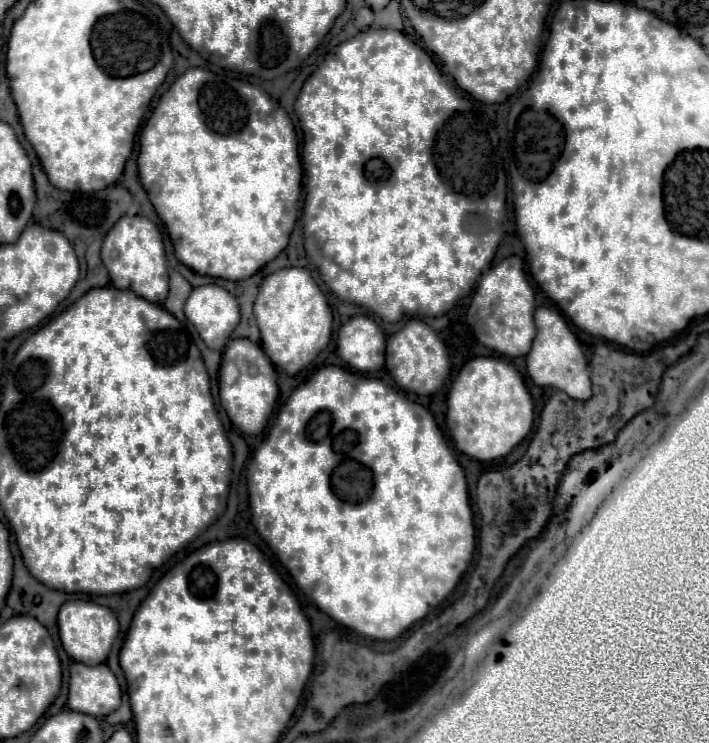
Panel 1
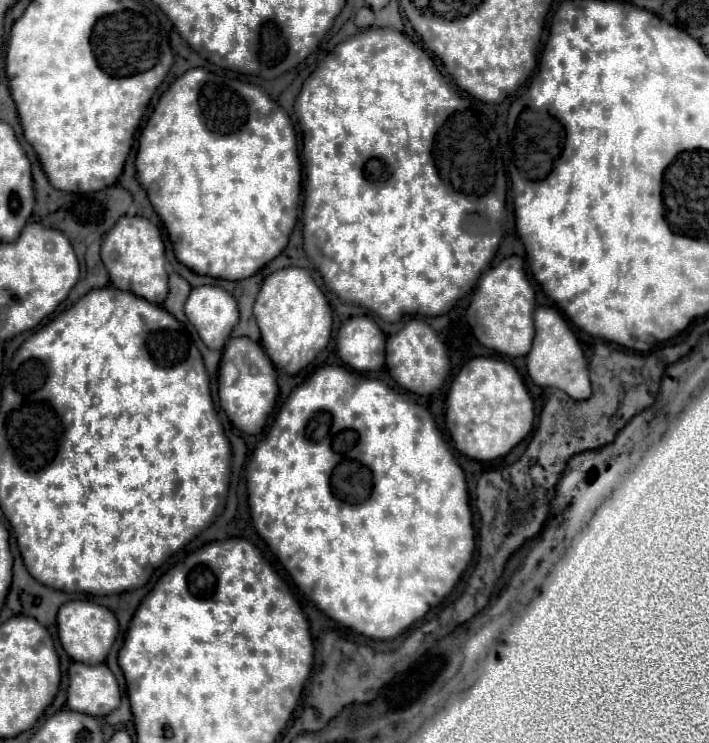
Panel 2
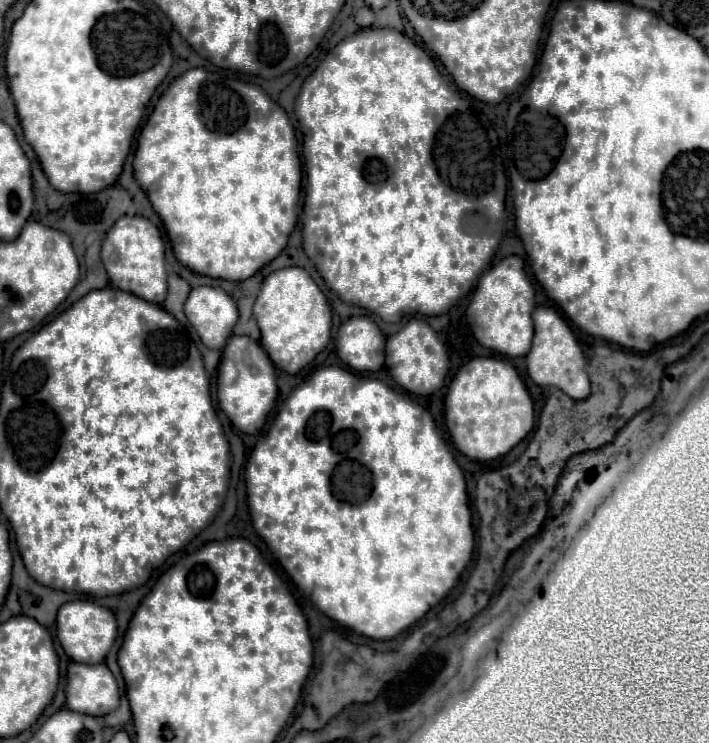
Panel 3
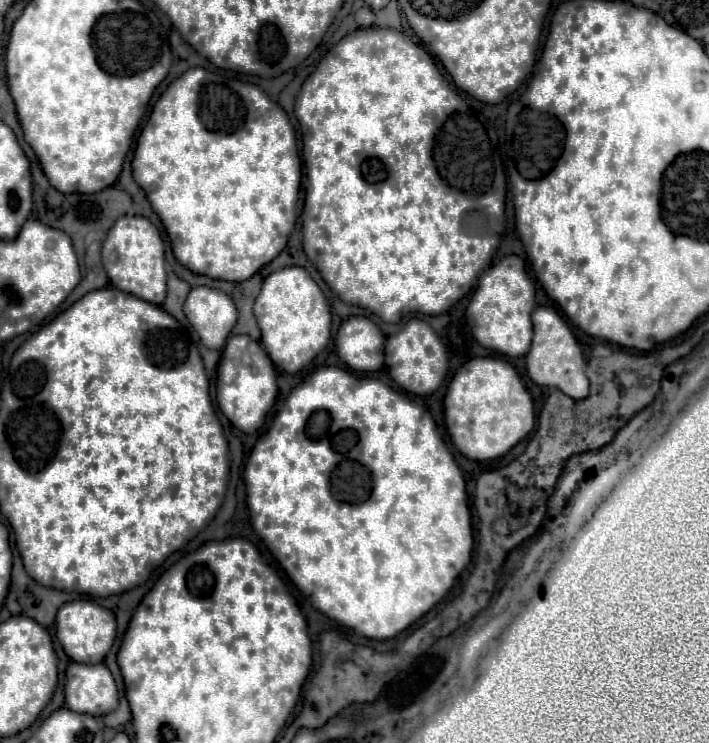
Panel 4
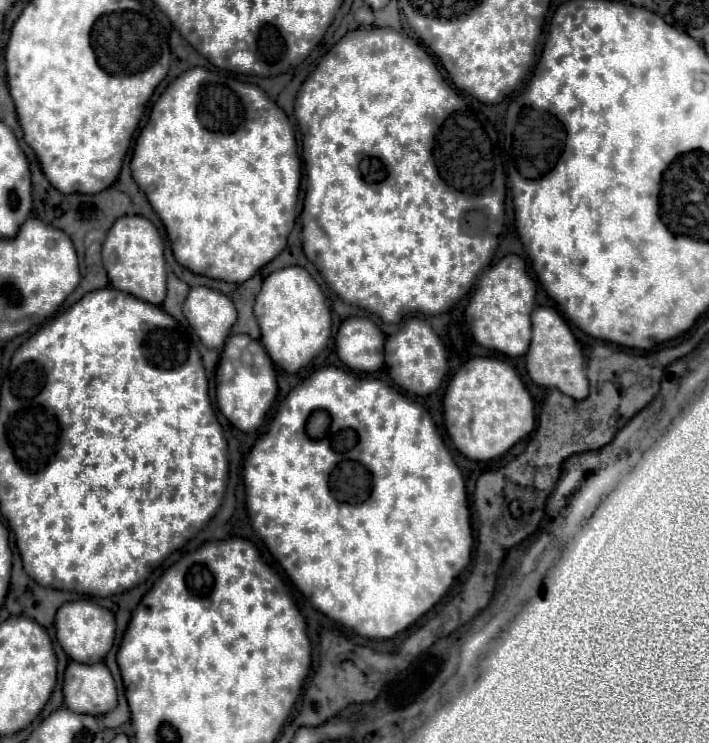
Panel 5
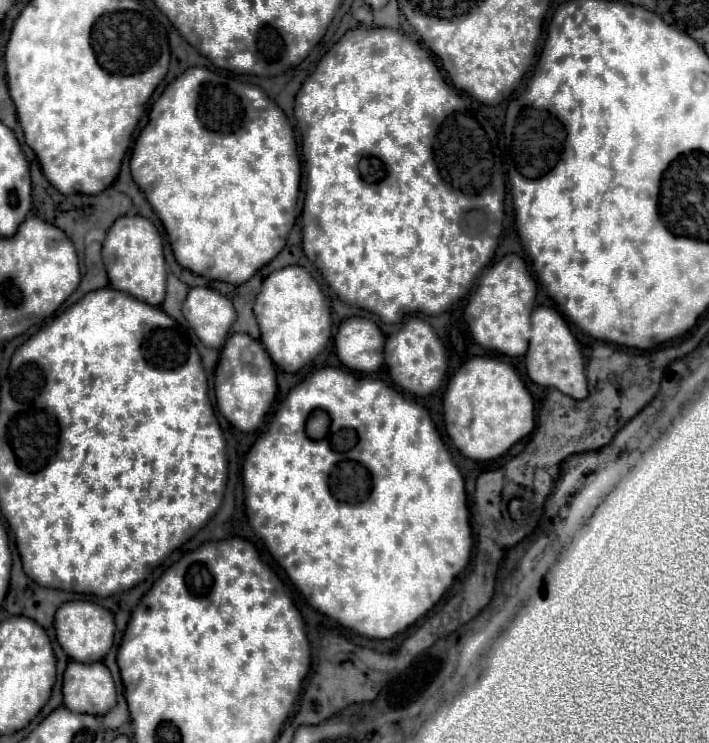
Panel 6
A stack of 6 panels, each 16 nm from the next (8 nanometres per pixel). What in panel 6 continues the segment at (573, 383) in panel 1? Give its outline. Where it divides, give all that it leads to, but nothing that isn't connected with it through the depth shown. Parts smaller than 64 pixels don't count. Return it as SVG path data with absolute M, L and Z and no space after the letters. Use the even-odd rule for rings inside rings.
M538 306L532 312L532 328L530 328L530 346L526 352L526 370L534 384L558 388L562 394L584 400L588 396L586 376L584 376L584 360L578 350L576 338L572 336L562 314L548 306Z

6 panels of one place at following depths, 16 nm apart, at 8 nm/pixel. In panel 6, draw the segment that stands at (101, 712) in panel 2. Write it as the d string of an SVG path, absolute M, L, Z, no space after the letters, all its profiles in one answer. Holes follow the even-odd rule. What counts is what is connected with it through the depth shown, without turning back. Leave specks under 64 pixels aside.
M68 662L62 682L64 706L72 712L106 714L116 704L116 688L110 670L100 664Z

